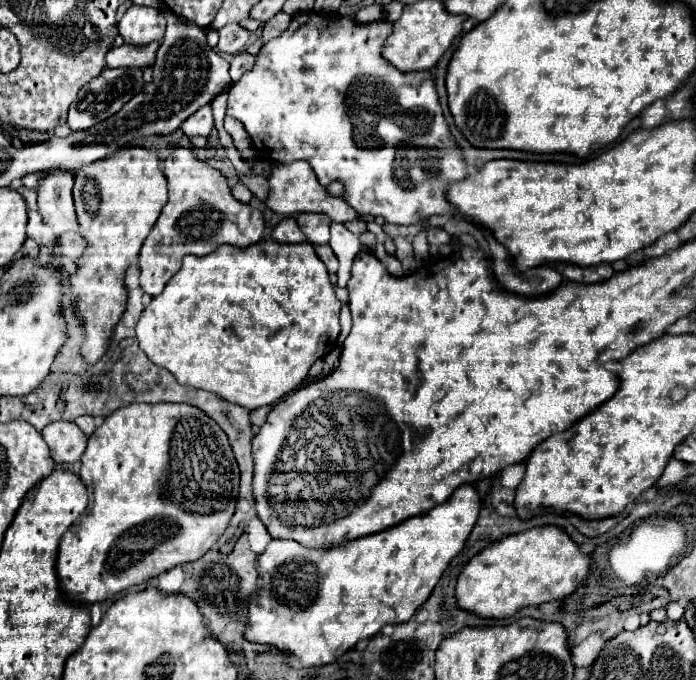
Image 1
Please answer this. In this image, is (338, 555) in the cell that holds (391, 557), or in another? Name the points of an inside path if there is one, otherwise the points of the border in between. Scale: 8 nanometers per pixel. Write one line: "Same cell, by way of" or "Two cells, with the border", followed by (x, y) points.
Same cell, by way of (379, 571), (347, 580)

